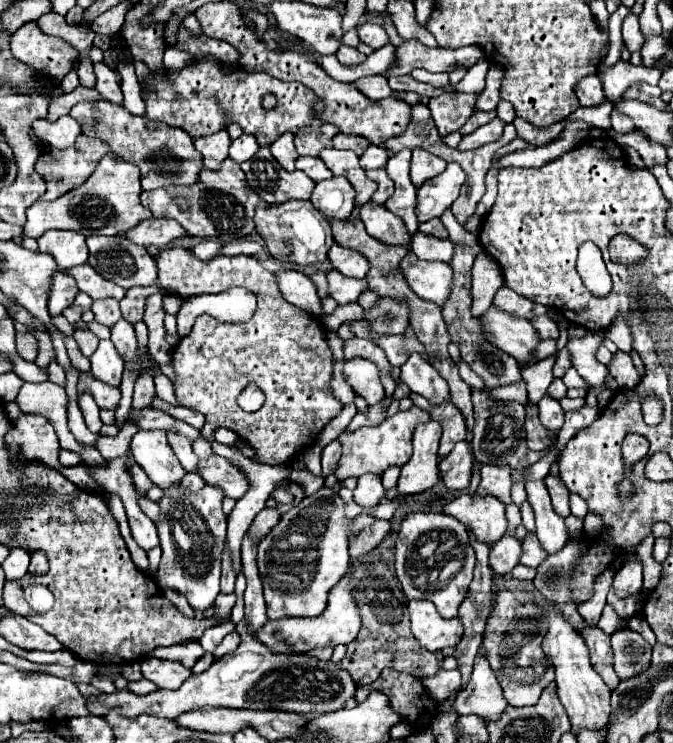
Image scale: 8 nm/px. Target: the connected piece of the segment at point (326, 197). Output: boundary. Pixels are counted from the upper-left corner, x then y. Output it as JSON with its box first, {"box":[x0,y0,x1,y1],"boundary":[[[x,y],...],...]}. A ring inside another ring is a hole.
{"box":[311,177,355,219],"boundary":[[[331,177],[327,181],[319,181],[313,189],[311,203],[319,213],[323,213],[329,219],[349,219],[353,211],[353,199],[355,189],[345,177]]]}

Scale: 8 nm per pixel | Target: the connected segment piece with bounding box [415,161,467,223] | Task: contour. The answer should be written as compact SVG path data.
M447 163L447 169L433 177L431 181L425 181L421 189L417 191L417 217L419 221L429 221L433 217L441 217L445 209L451 207L451 203L459 197L461 185L467 179L463 169L459 165Z

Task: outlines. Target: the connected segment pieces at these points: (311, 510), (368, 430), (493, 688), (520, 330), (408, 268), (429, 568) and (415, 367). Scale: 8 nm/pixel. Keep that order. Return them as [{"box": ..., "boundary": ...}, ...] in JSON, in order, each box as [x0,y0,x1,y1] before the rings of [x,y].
[{"box":[257,487,351,617],"boundary":[[[321,487],[317,493],[303,497],[293,505],[279,523],[259,541],[257,565],[263,581],[263,593],[267,603],[267,617],[315,617],[325,611],[327,593],[339,583],[349,569],[349,527],[351,521],[345,515],[345,501],[333,487]]]},{"box":[335,407,429,481],"boundary":[[[409,407],[407,411],[399,411],[393,417],[385,419],[377,427],[361,427],[355,433],[343,431],[339,435],[339,441],[343,443],[343,455],[339,461],[339,467],[335,471],[337,479],[343,481],[347,477],[361,477],[365,473],[377,473],[381,475],[391,465],[405,465],[411,457],[411,435],[417,423],[427,421],[429,413],[419,407]]]},{"box":[443,653,507,721],"boundary":[[[481,653],[475,657],[469,683],[457,693],[455,701],[449,701],[449,699],[443,701],[443,711],[447,713],[457,711],[459,715],[475,713],[483,721],[497,719],[505,707],[507,707],[507,701],[503,699],[499,681],[491,665],[487,665],[487,657],[483,657]]]},{"box":[483,307,541,367],"boundary":[[[489,307],[483,313],[483,329],[491,343],[519,361],[521,367],[535,365],[535,351],[541,343],[537,329],[521,317]]]},{"box":[401,251,453,307],"boundary":[[[409,251],[401,261],[401,271],[419,299],[439,307],[445,305],[453,281],[453,271],[447,263],[423,261]]]},{"box":[395,513,475,619],"boundary":[[[409,513],[403,517],[395,549],[395,571],[405,595],[431,601],[445,619],[457,617],[475,565],[475,551],[465,525],[443,513]]]},{"box":[401,353,449,405],"boundary":[[[417,353],[407,359],[401,367],[401,381],[413,391],[423,395],[431,405],[439,405],[441,401],[449,399],[447,381],[437,373],[437,369],[419,357]]]}]

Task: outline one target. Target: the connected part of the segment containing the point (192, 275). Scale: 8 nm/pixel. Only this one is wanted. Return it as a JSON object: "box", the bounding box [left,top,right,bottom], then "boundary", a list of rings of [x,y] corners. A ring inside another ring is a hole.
{"box":[155,247,343,465],"boundary":[[[185,247],[165,249],[155,257],[159,269],[159,285],[167,293],[175,293],[181,299],[189,299],[201,293],[221,293],[225,287],[245,287],[257,293],[257,311],[247,323],[219,323],[209,315],[197,317],[191,333],[179,341],[173,349],[173,367],[177,373],[175,393],[183,407],[195,409],[205,415],[203,437],[213,439],[213,431],[227,427],[235,431],[247,445],[251,445],[261,463],[279,465],[289,461],[295,453],[307,449],[315,443],[321,429],[341,413],[343,405],[331,391],[333,379],[333,353],[325,339],[325,329],[317,319],[313,319],[305,309],[291,305],[283,299],[275,273],[267,271],[257,257],[247,255],[217,255],[209,261],[197,259]],[[247,385],[257,385],[265,393],[265,403],[257,413],[245,413],[237,405],[237,397]]]}

